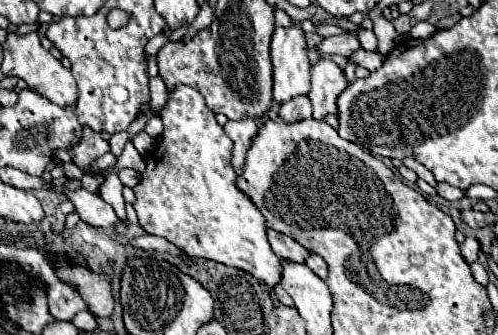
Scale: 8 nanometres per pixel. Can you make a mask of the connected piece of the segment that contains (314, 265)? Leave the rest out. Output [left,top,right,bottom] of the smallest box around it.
[306,252,328,280]

